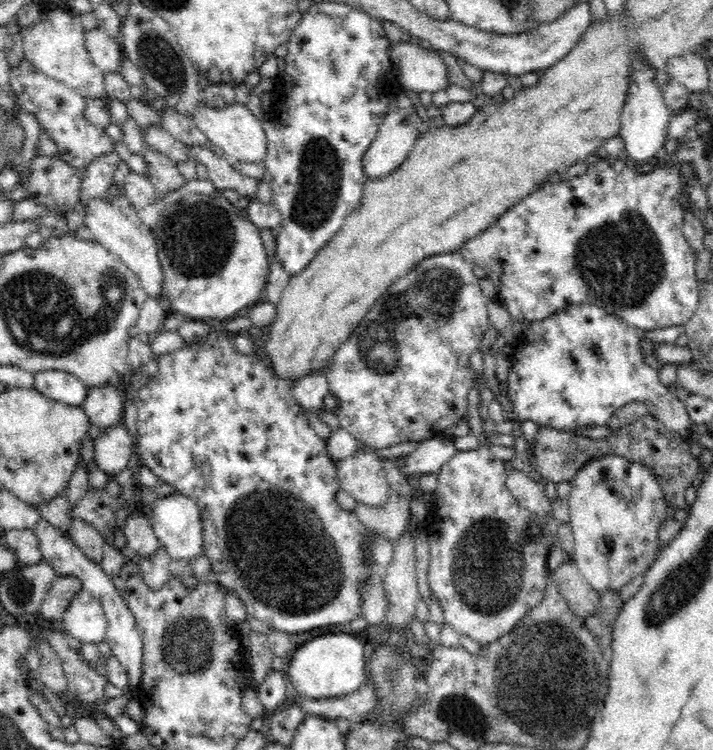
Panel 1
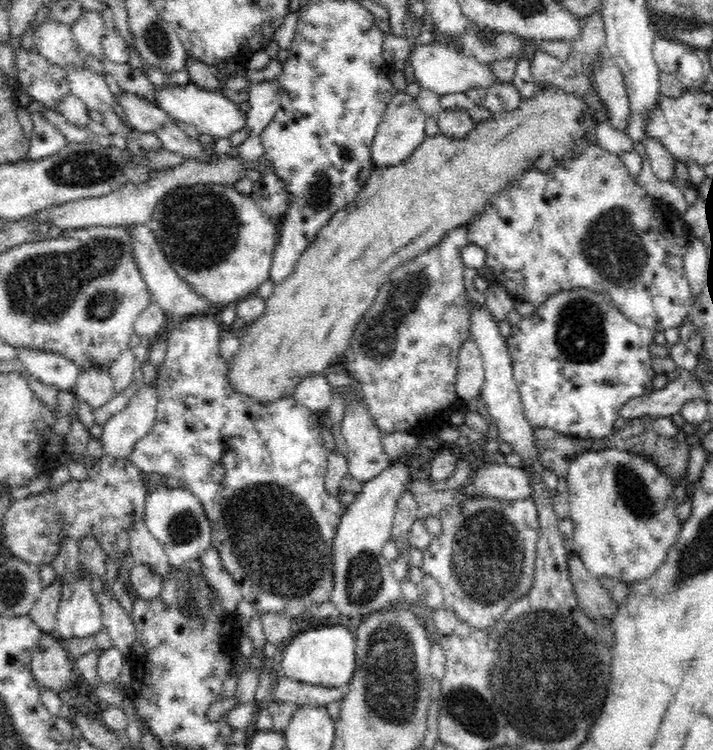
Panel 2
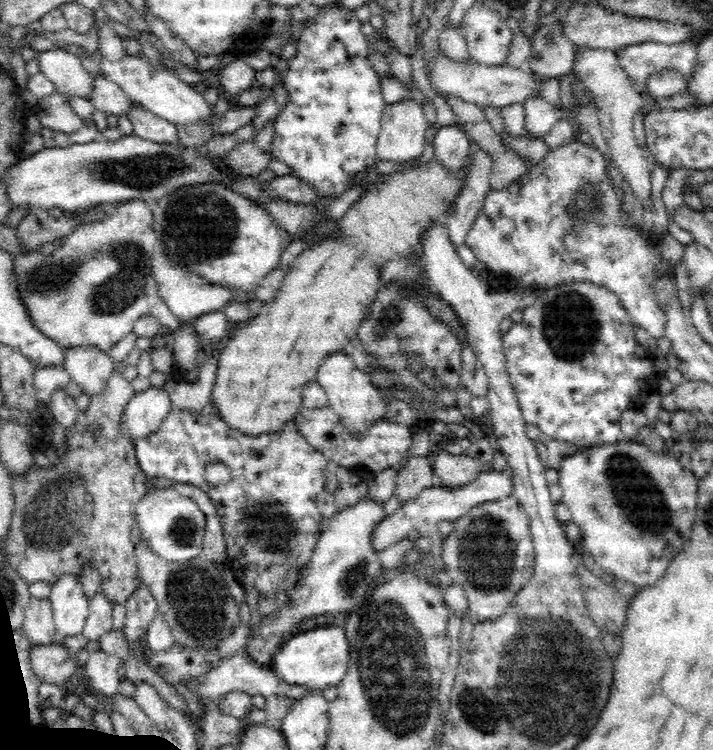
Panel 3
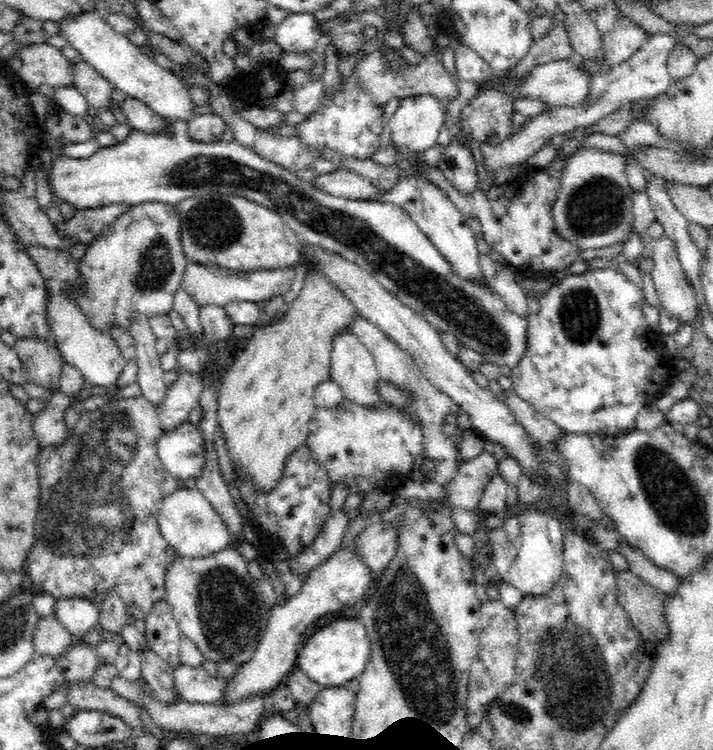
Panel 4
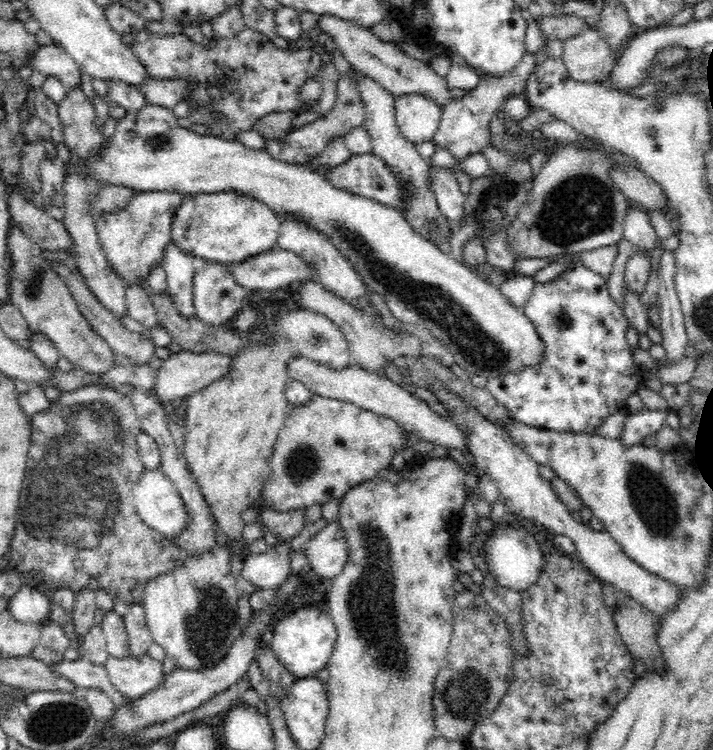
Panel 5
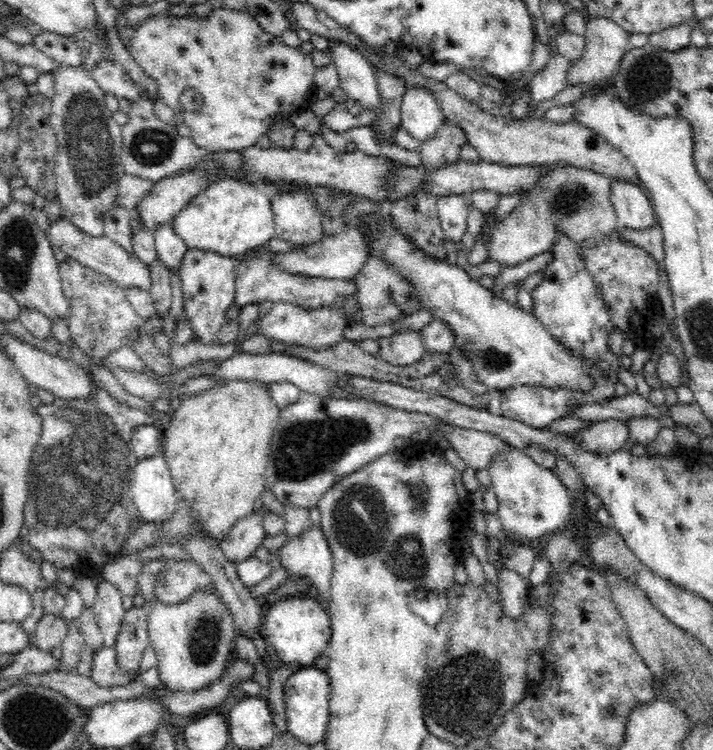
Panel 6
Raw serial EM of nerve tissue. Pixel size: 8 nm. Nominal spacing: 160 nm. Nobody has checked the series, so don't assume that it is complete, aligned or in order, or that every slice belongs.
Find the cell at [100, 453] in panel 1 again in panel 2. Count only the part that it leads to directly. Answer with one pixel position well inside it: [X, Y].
[118, 436]

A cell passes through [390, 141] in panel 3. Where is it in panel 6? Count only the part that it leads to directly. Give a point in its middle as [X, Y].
[421, 118]

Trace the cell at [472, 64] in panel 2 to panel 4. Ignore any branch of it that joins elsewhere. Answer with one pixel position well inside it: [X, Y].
[561, 84]

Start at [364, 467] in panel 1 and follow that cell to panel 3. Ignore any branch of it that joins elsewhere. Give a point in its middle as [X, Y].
[358, 403]

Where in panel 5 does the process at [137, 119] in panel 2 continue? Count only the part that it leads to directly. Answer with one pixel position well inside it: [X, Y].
[53, 61]

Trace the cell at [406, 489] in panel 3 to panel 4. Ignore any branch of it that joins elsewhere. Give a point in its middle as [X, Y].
[442, 456]

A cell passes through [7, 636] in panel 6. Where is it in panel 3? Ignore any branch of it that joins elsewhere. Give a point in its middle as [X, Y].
[39, 625]

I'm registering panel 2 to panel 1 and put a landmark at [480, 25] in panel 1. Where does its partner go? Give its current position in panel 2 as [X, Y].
[480, 21]

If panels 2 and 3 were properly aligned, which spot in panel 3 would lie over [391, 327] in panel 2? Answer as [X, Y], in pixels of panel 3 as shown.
[392, 331]

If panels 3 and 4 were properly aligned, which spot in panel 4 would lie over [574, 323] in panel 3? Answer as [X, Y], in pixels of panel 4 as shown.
[591, 317]

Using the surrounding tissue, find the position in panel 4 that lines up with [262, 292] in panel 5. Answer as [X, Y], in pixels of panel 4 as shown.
[278, 295]

